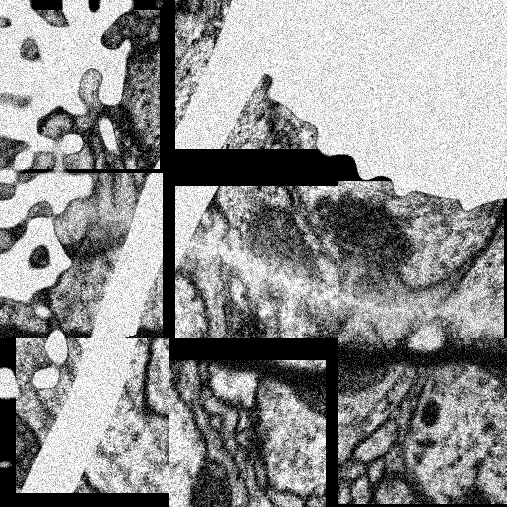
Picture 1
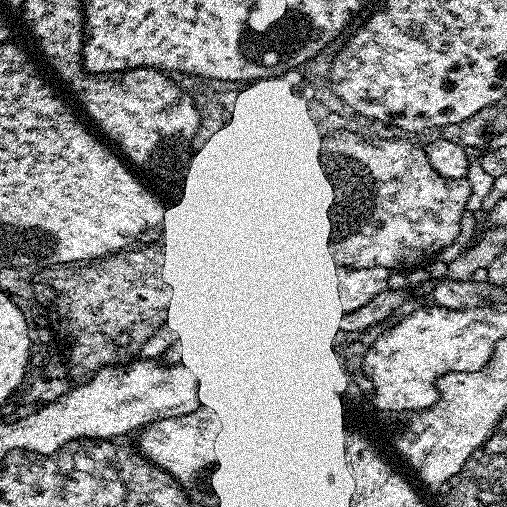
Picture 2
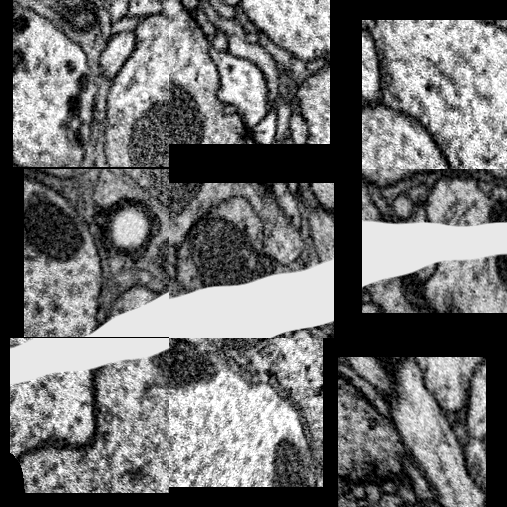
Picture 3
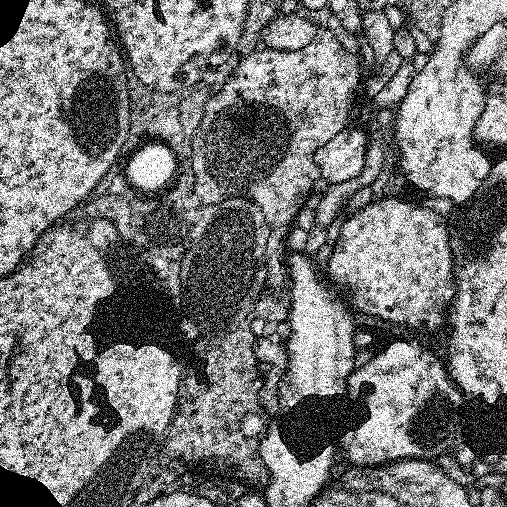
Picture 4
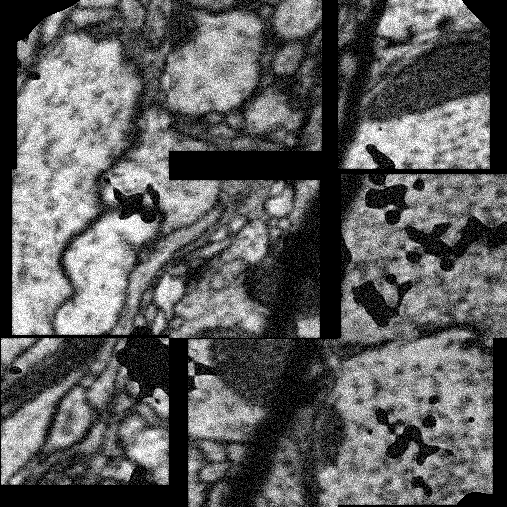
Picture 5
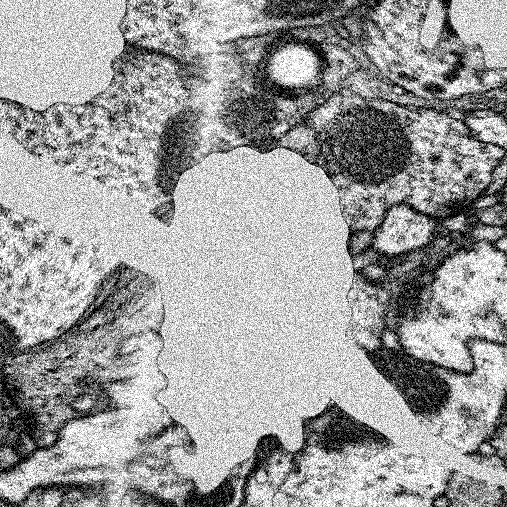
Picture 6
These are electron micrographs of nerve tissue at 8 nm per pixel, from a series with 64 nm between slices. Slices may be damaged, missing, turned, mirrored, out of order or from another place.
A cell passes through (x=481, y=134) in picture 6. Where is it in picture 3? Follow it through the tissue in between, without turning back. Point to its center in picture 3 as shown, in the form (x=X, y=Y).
(x=119, y=47)

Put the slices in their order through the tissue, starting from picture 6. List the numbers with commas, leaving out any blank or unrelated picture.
6, 4, 2, 3, 1, 5

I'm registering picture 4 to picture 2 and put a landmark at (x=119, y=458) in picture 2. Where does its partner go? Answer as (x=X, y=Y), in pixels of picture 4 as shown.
(x=351, y=486)

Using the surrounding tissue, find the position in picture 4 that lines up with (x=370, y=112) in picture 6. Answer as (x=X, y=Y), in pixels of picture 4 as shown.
(x=219, y=125)

